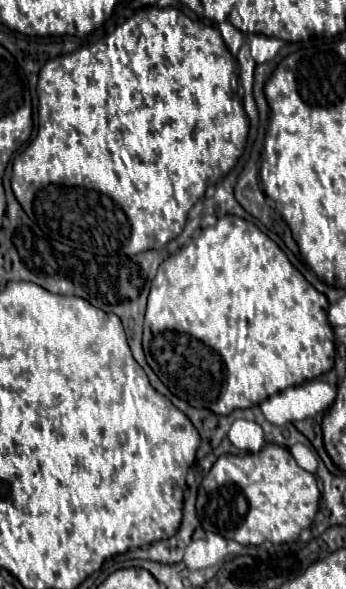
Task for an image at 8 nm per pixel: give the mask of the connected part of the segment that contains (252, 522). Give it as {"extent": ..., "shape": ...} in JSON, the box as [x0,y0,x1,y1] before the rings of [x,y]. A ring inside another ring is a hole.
{"extent":[196,444,320,546],"shape":[[[268,444],[258,454],[224,454],[204,476],[198,488],[196,510],[206,532],[216,532],[244,546],[262,542],[294,542],[304,528],[310,528],[320,502],[316,476],[302,470],[292,454]]]}

